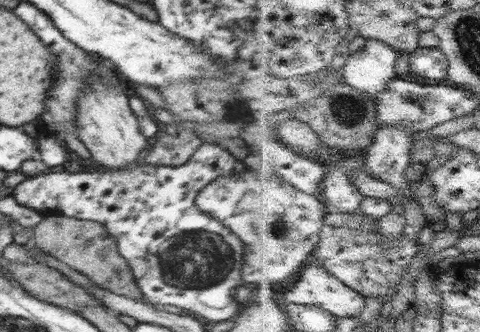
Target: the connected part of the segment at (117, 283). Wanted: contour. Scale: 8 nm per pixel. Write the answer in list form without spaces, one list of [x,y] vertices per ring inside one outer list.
[[[45,215],[43,220],[33,227],[33,244],[45,253],[63,261],[66,265],[70,265],[76,271],[85,274],[86,277],[89,277],[98,284],[100,288],[130,299],[142,300],[143,293],[136,283],[134,274],[129,268],[127,261],[119,254],[118,241],[109,236],[103,225],[104,223],[98,223],[88,219],[74,219],[74,217],[66,217],[65,215]]]

